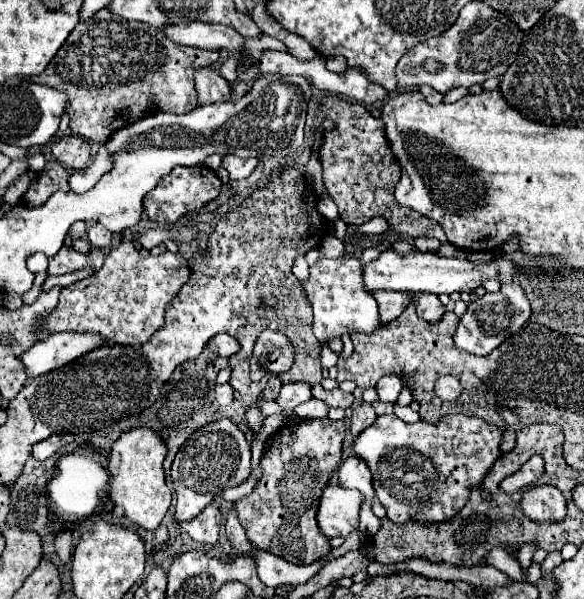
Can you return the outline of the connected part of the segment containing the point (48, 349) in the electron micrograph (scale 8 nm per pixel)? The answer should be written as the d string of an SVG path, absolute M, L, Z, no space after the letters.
M57 331L47 339L35 343L25 351L23 363L31 377L59 369L81 355L87 355L99 347L105 347L107 339L99 333L75 333L75 331Z

